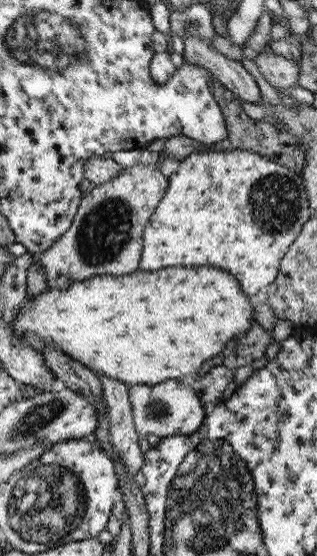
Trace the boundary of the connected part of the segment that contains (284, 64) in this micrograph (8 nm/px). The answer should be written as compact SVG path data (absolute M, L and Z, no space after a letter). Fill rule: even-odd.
M263 52L255 58L255 64L261 76L275 88L297 87L297 79L301 73L301 63L284 58L281 55L269 55Z

